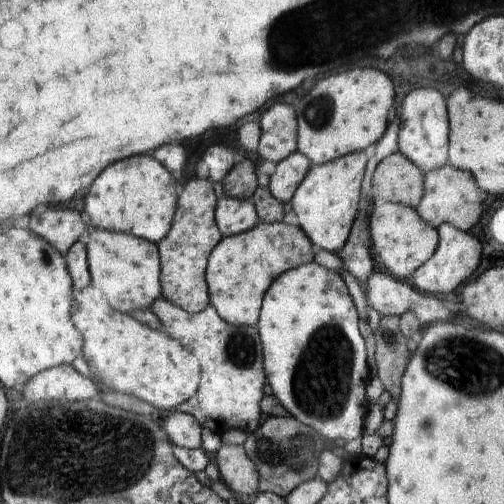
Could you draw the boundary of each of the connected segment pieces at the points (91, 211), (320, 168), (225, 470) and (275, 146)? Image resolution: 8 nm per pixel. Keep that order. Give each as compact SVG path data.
M150 156L120 160L114 168L106 168L102 180L86 192L84 211L90 216L94 228L130 233L158 244L169 233L174 220L178 202L174 190L176 178L172 178L172 174Z
M362 150L341 156L332 162L313 165L296 188L291 200L292 208L298 217L299 227L314 246L334 253L346 244L358 212L362 180L369 157L369 150Z
M222 443L217 452L220 481L228 490L236 495L244 494L248 498L257 496L260 477L243 445Z
M274 102L260 118L262 136L257 152L260 158L279 163L297 151L295 110L284 102Z

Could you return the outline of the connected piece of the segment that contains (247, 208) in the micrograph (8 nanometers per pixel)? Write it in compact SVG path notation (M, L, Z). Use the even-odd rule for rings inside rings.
M226 196L217 202L215 219L224 237L242 234L259 221L256 208L249 200Z

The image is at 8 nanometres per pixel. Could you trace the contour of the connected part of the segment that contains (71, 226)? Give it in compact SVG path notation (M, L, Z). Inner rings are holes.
M44 210L30 216L29 230L49 241L58 252L67 253L86 230L76 210Z

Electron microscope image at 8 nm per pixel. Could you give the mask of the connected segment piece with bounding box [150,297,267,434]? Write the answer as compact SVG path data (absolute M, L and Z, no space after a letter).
M160 297L150 308L160 320L162 331L170 338L187 347L201 364L201 379L196 394L191 399L177 406L177 411L191 414L204 429L222 434L229 428L254 432L263 421L260 402L264 397L264 384L267 382L263 367L263 350L257 326L236 326L222 320L212 305L206 306L202 312L190 314L175 304Z

